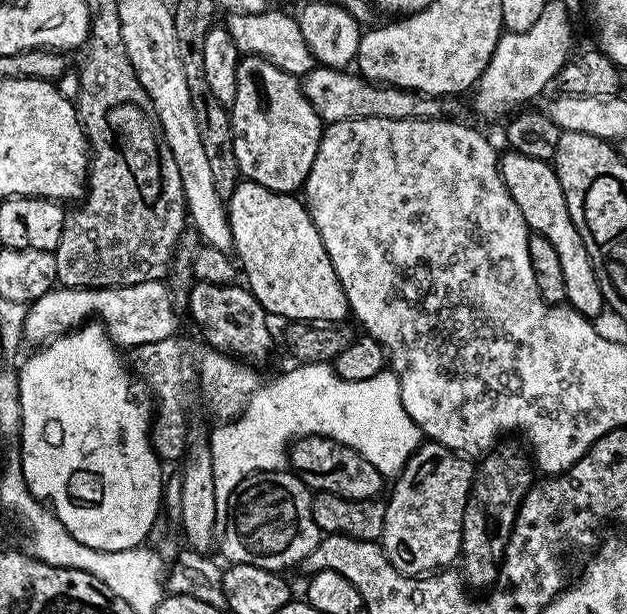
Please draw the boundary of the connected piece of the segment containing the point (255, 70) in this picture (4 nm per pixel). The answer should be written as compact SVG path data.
M241 55L238 90L230 105L230 115L234 158L238 160L241 177L252 180L258 186L266 186L266 190L271 192L292 194L303 189L304 180L310 174L310 166L314 166L314 158L318 154L322 121L314 106L310 106L301 81L266 58Z

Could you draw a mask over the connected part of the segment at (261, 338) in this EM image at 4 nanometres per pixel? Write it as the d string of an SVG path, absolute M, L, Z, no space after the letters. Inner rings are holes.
M210 282L193 283L192 293L188 296L188 304L192 307L192 320L200 327L205 336L207 347L218 352L227 352L237 358L249 361L264 360L272 352L272 332L268 329L269 313L254 298L247 287L239 283L211 284Z

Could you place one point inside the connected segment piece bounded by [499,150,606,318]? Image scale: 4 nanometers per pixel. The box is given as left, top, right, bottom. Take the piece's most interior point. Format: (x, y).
(533, 183)

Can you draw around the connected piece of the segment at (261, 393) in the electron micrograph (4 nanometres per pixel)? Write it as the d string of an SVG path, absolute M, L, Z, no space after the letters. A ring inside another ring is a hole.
M302 364L292 366L289 372L281 374L277 380L261 383L261 386L254 395L246 402L246 406L235 420L221 423L220 428L216 428L210 432L210 443L212 446L212 465L214 466L214 494L216 495L216 518L217 521L223 522L228 516L228 501L232 499L232 493L236 491L241 482L248 476L252 476L255 472L278 472L285 467L288 449L293 440L306 436L329 436L332 440L342 442L346 446L350 446L354 450L358 450L358 454L362 454L362 458L366 458L366 462L374 465L385 478L395 478L399 476L401 470L406 466L406 462L410 459L417 448L422 443L422 433L418 425L410 418L410 414L406 414L406 406L402 406L402 394L400 393L400 383L395 372L385 370L374 374L374 378L362 378L362 382L350 382L343 380L337 376L335 367L326 364Z

